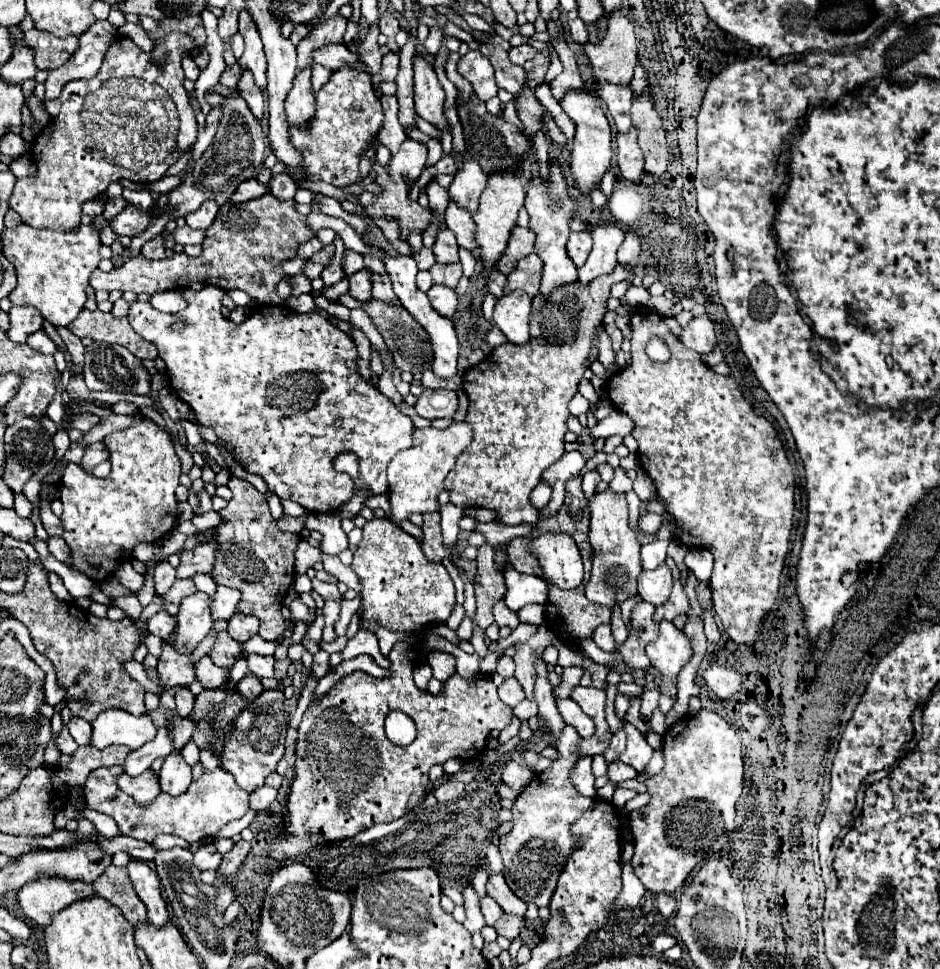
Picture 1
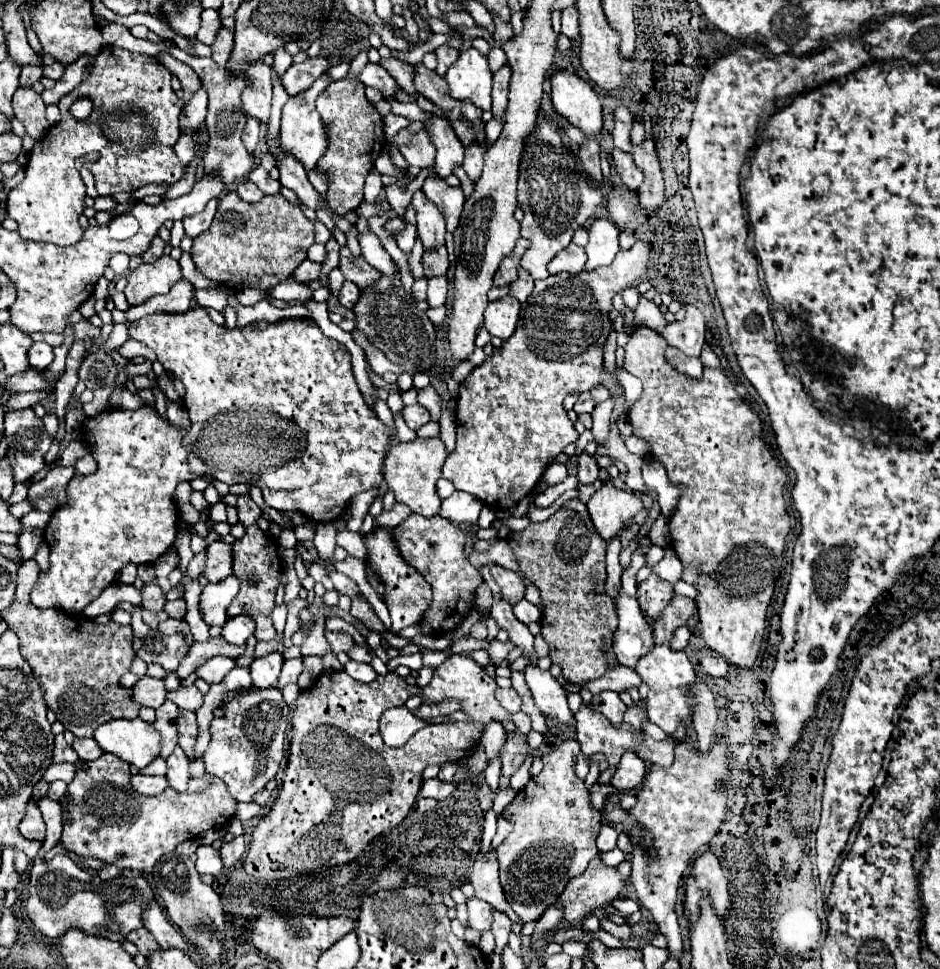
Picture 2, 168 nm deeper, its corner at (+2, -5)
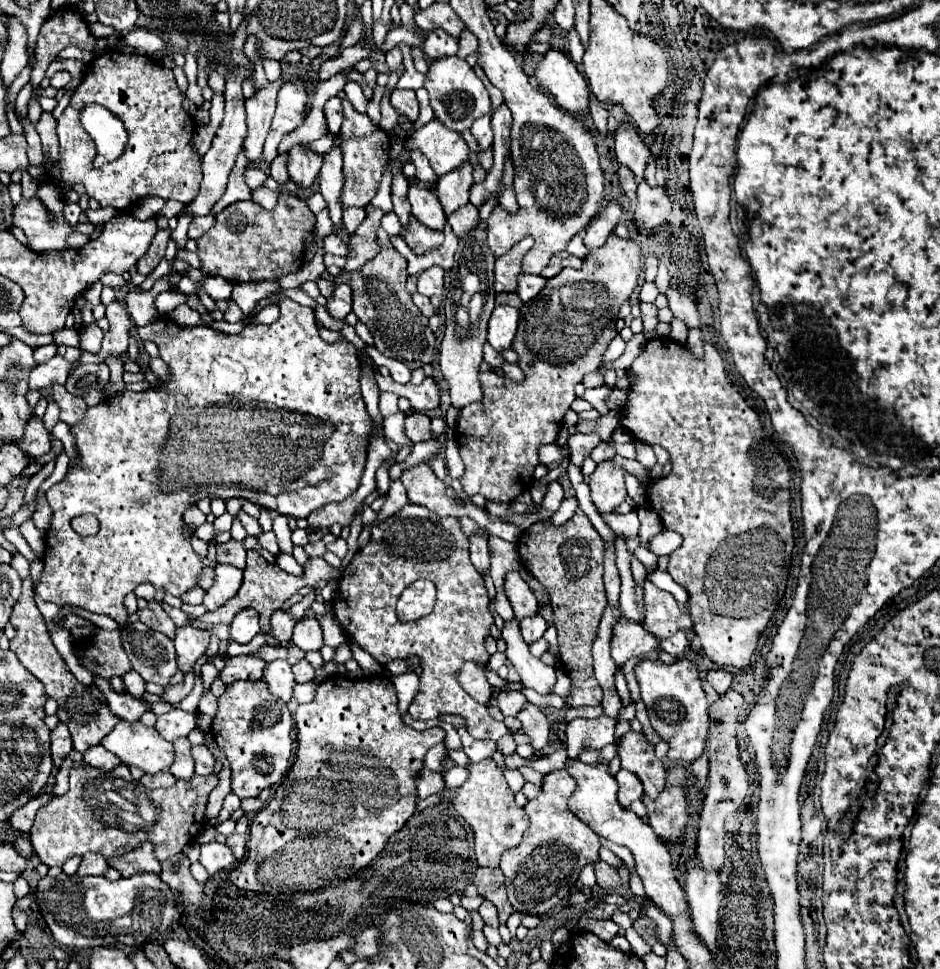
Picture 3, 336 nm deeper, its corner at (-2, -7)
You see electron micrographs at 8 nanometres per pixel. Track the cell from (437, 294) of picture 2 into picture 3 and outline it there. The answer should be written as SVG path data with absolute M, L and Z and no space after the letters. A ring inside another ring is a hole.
M434 265L426 271L422 271L418 275L418 293L426 295L426 297L434 297L434 295L444 295L444 269Z

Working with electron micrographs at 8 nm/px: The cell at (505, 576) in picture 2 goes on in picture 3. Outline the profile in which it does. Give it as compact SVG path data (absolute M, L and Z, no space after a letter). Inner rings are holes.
M512 571L512 573L506 575L504 591L506 591L506 597L510 599L510 603L514 607L516 619L522 619L522 617L528 617L528 615L536 615L538 601L536 601L534 593L530 591L528 583L520 577L518 571Z

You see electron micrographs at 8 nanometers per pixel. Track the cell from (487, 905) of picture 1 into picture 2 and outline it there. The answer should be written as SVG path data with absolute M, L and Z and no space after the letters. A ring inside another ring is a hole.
M468 899L468 921L470 927L478 931L486 931L492 925L492 907L480 899Z

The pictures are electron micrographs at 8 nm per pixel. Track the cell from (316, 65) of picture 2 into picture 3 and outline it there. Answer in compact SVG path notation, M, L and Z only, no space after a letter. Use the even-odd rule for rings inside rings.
M296 77L284 83L278 91L274 121L264 143L264 159L268 163L274 161L282 135L300 127L306 119L306 113L308 113L308 83L306 79Z

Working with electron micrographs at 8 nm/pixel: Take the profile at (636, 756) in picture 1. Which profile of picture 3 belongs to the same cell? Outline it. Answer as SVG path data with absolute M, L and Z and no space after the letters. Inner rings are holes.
M618 771L616 773L616 781L620 785L620 791L618 791L618 799L620 799L620 805L622 807L630 807L632 801L640 799L642 793L644 793L644 785L640 783L640 779L636 775L632 775L630 771Z

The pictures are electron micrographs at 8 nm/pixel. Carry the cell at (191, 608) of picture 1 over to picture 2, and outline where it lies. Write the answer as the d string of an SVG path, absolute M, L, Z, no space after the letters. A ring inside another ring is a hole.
M140 611L132 613L132 649L136 657L140 657L144 663L156 663L164 667L166 671L176 671L182 657L188 653L188 645L182 635L166 637L160 631L152 631L148 625L142 623Z

